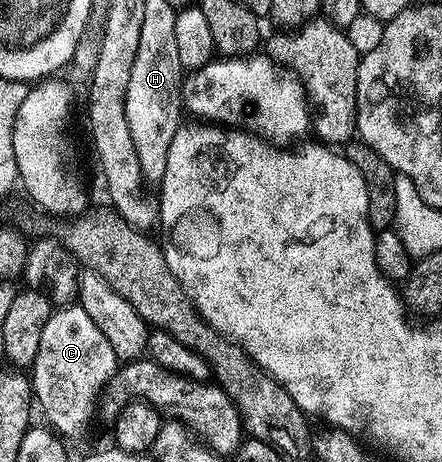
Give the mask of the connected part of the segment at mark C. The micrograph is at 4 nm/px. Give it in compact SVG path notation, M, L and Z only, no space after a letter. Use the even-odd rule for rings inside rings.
M62 306L51 311L48 322L44 322L44 334L40 334L40 350L36 350L36 358L32 365L32 396L37 407L39 404L46 415L45 423L63 437L76 435L93 414L95 416L96 399L119 367L118 355L112 350L108 338L100 334L100 326L96 326L96 322L92 322L88 314L84 314L81 306Z

